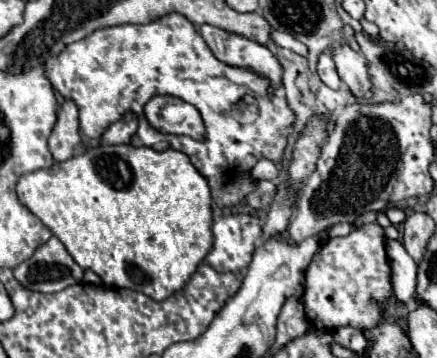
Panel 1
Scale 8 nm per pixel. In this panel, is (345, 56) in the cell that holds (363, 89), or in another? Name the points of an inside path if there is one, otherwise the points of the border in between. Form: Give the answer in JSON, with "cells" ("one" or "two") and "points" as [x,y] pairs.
{"cells":"one","points":[[363,81]]}

